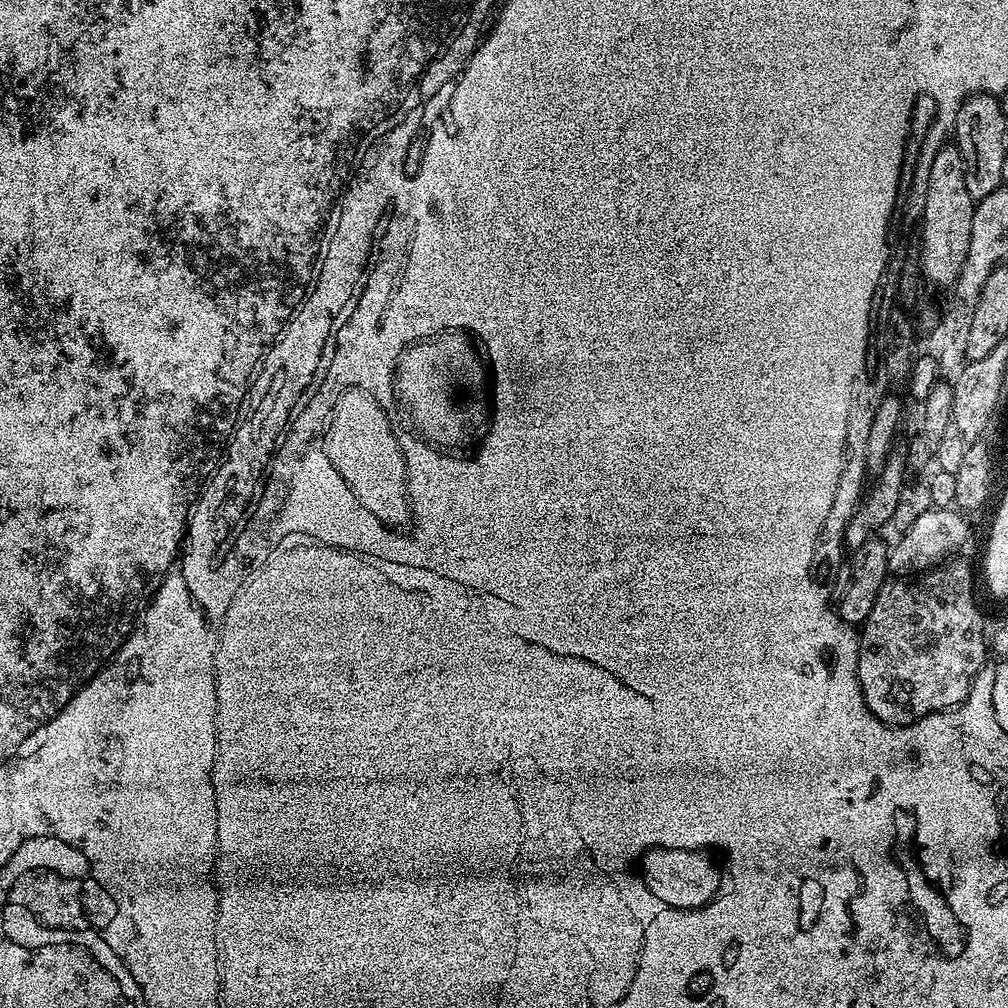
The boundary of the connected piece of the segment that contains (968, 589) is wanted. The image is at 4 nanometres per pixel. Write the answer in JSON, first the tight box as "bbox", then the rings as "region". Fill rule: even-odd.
{"bbox":[858,556,990,726],"region":[[[955,556],[943,561],[940,565],[937,565],[933,569],[929,569],[921,578],[889,578],[885,580],[883,586],[878,590],[878,598],[874,598],[874,610],[870,610],[867,620],[864,621],[862,627],[859,629],[860,637],[858,637],[858,643],[860,645],[860,653],[858,654],[858,682],[860,683],[860,689],[864,695],[864,701],[866,706],[873,712],[873,714],[880,719],[883,724],[890,724],[893,726],[903,726],[906,724],[913,724],[916,720],[921,720],[924,716],[930,715],[931,712],[945,712],[947,708],[957,708],[959,704],[970,694],[970,686],[974,682],[974,678],[978,674],[978,670],[985,667],[987,656],[990,656],[990,644],[986,639],[986,632],[984,636],[984,624],[980,621],[980,608],[976,605],[976,600],[972,597],[972,586],[974,584],[974,574],[972,572],[971,564],[963,556]]]}

